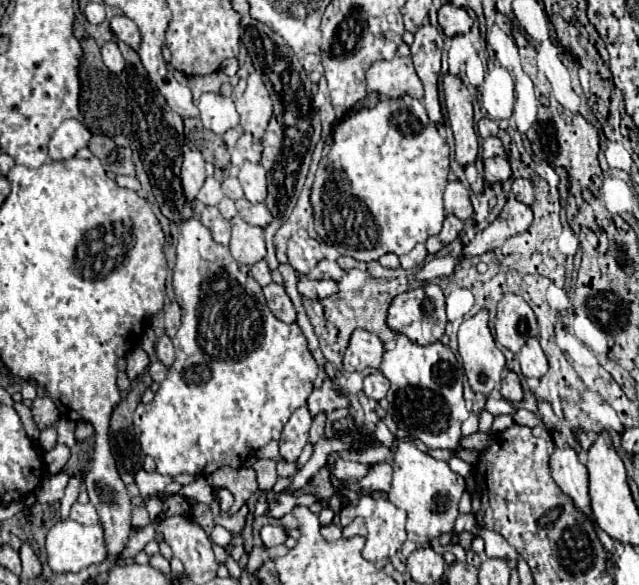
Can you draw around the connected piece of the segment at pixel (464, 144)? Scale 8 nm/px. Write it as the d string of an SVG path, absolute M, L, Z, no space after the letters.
M444 75L444 95L448 119L456 139L456 161L458 165L466 167L474 163L478 155L478 135L474 131L472 119L472 97L460 77L454 75Z

